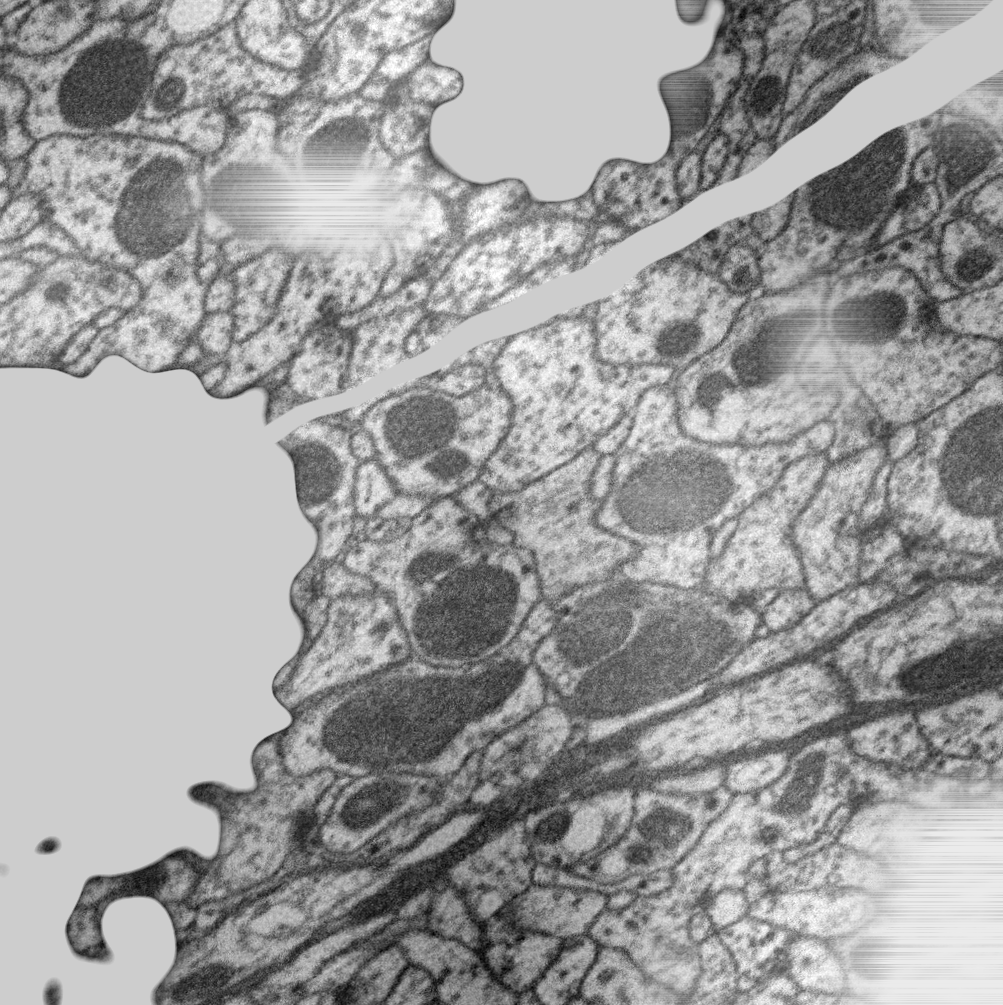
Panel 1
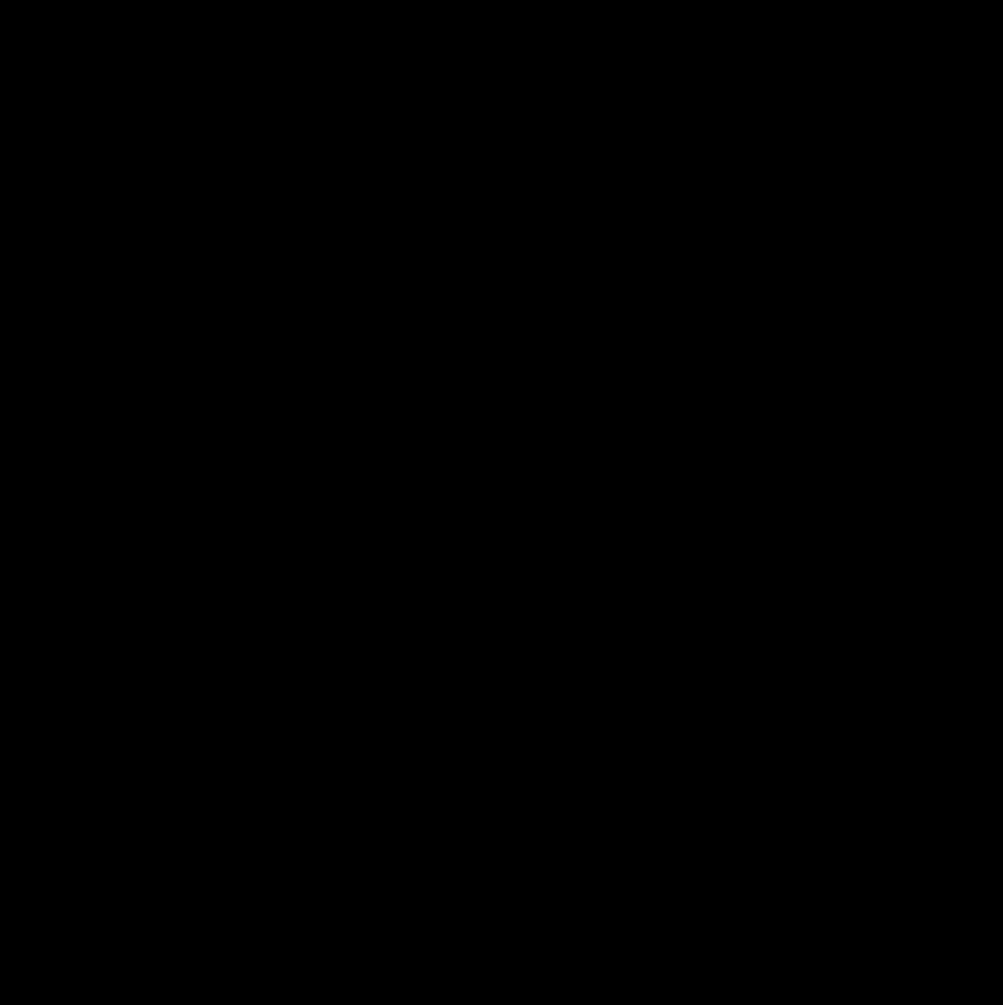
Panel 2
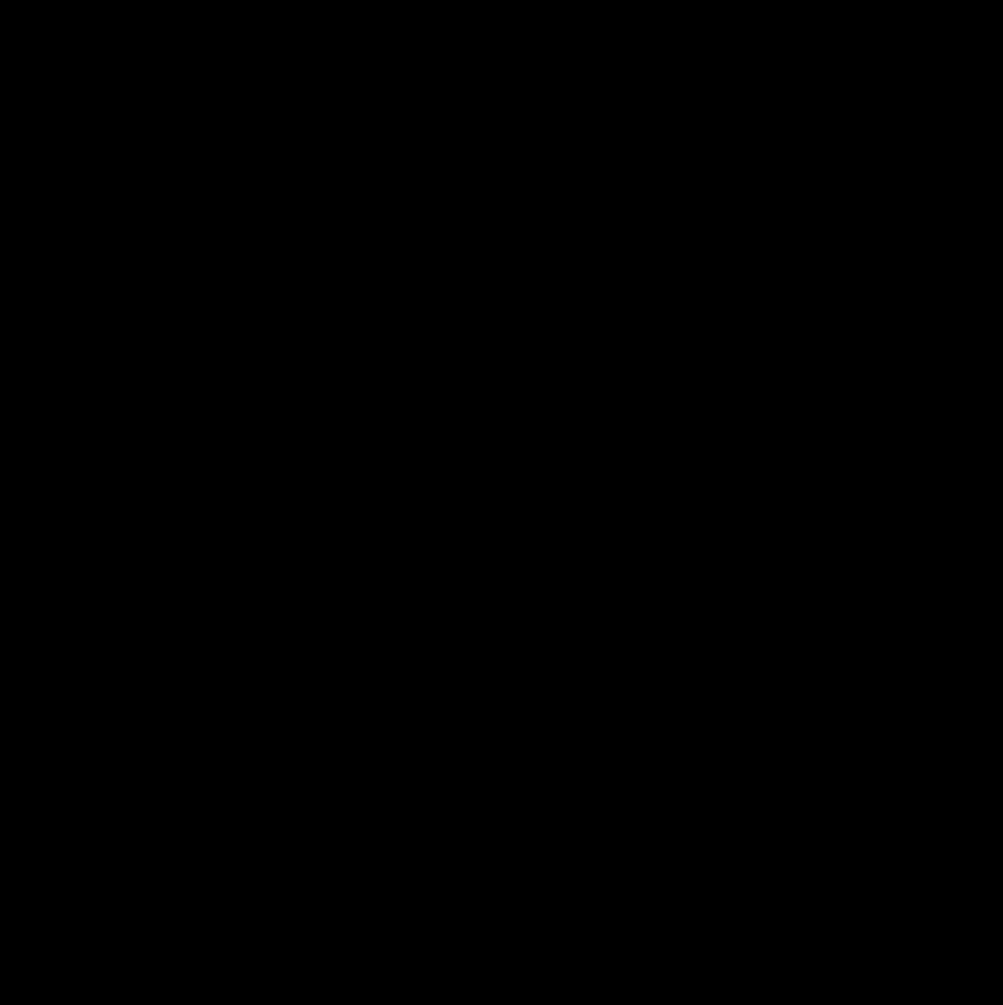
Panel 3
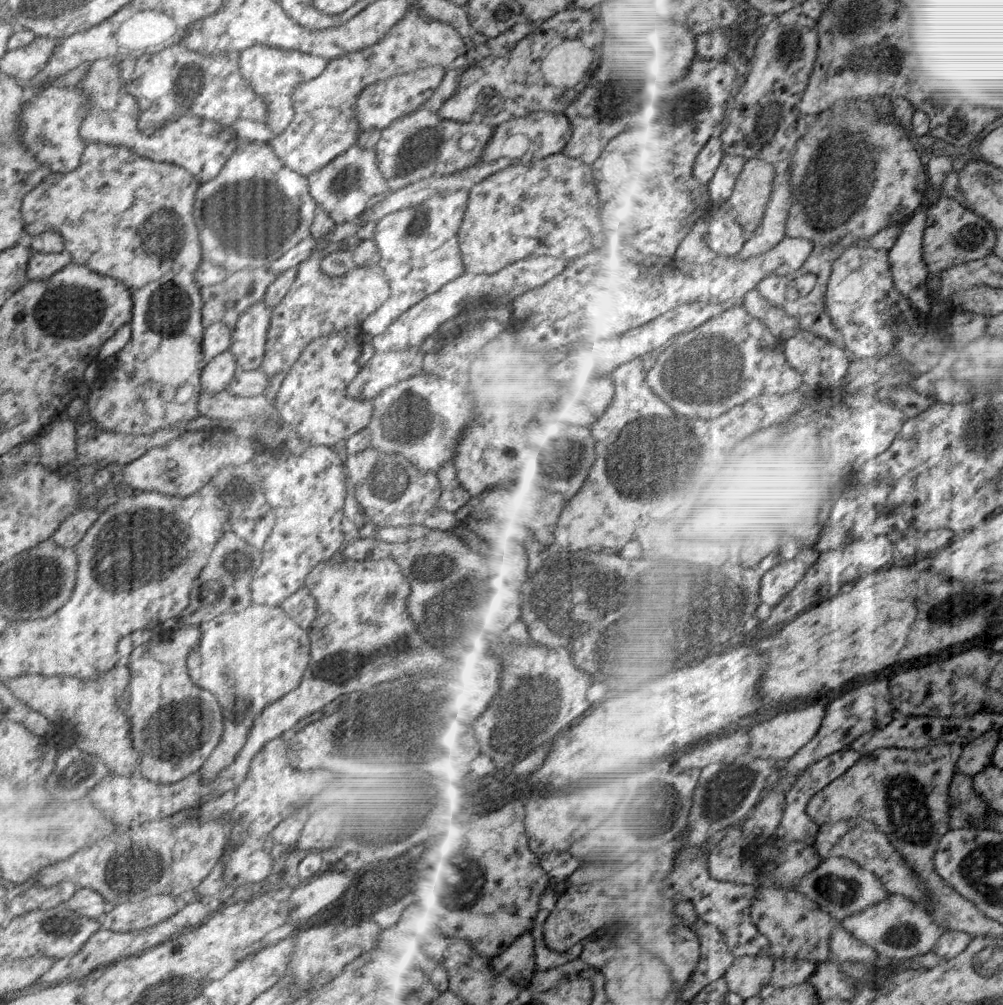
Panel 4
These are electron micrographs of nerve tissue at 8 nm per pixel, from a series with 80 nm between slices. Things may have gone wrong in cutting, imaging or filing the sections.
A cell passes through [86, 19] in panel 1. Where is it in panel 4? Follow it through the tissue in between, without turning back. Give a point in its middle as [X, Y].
[24, 64]

